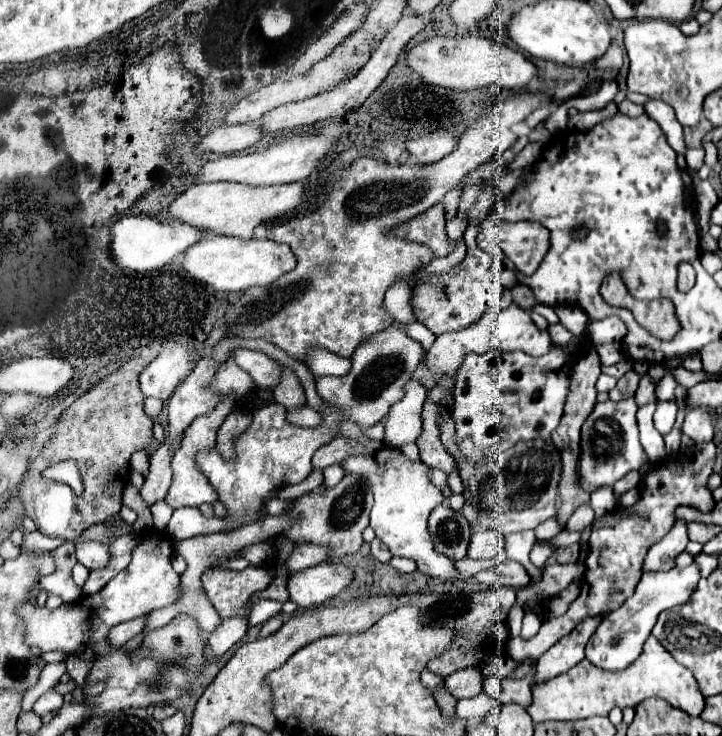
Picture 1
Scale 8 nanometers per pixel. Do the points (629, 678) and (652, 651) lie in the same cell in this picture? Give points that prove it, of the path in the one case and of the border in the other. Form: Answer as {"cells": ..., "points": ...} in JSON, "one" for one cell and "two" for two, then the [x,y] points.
{"cells":"one","points":[[643,665]]}

